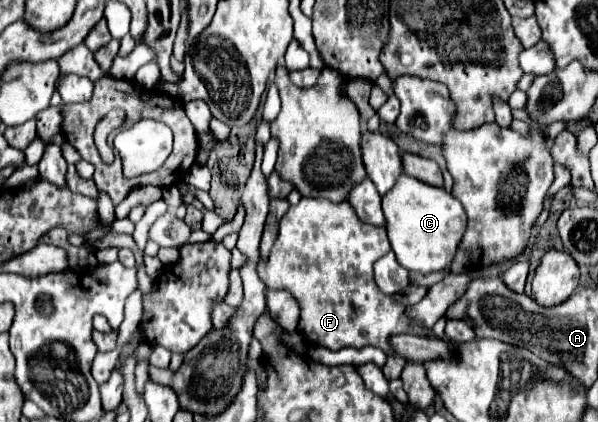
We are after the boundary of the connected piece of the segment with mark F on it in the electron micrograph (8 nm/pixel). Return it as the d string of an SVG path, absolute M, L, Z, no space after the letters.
M301 198L299 204L291 206L289 212L283 216L279 224L279 236L275 240L269 260L265 264L259 262L259 274L269 290L285 288L297 298L301 306L299 328L305 332L305 338L309 342L315 342L329 350L341 350L345 346L353 346L353 348L377 346L387 354L393 354L389 346L389 336L405 334L405 332L419 334L419 336L433 336L433 332L417 324L411 324L403 316L405 306L397 304L393 296L385 296L377 290L373 282L373 264L389 250L391 248L389 248L389 238L385 228L361 222L349 202L333 204L325 198Z

